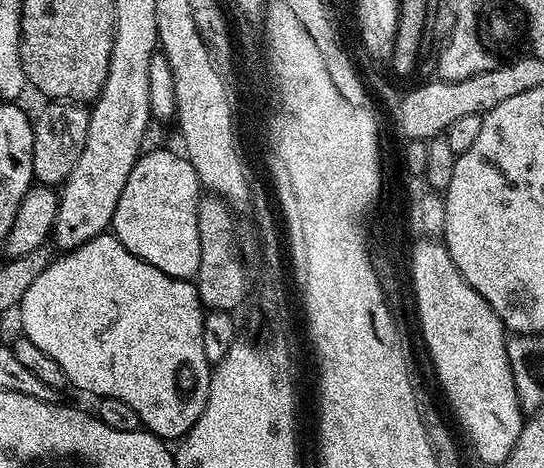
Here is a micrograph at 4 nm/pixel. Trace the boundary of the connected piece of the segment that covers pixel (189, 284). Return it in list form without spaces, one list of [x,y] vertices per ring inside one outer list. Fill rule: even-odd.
[[[105,233],[86,241],[73,251],[57,254],[49,266],[31,282],[20,301],[18,312],[20,312],[20,327],[24,330],[21,331],[23,338],[34,341],[34,345],[38,345],[38,349],[42,349],[46,357],[54,357],[54,361],[62,365],[62,373],[66,373],[68,382],[73,388],[76,386],[80,391],[89,391],[90,394],[96,395],[95,397],[117,398],[118,401],[124,401],[137,410],[143,426],[153,435],[159,435],[165,441],[179,441],[198,421],[202,409],[206,409],[213,368],[206,357],[206,349],[202,349],[202,325],[206,308],[200,301],[195,282],[192,279],[175,279],[162,269],[156,269],[154,265],[142,261],[130,249],[126,249],[126,245],[122,245],[122,241],[118,241],[115,235]]]

